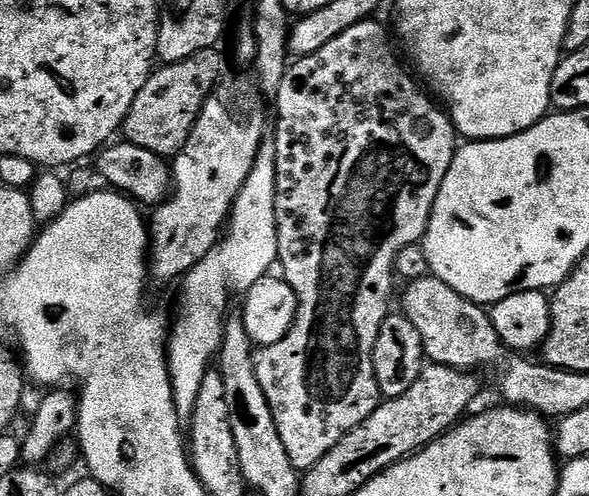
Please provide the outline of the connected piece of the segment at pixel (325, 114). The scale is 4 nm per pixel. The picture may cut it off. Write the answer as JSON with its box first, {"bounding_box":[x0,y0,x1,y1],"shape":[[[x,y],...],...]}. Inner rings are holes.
{"bounding_box":[254,20,456,472],"shape":[[[367,20],[360,24],[352,24],[352,28],[348,28],[348,32],[336,36],[336,40],[328,40],[328,44],[324,44],[324,48],[320,48],[320,52],[309,54],[306,58],[298,58],[295,63],[295,66],[294,63],[287,65],[284,80],[280,80],[280,88],[278,89],[278,97],[276,99],[276,105],[278,105],[278,134],[276,133],[274,143],[276,144],[276,224],[278,225],[277,265],[280,267],[281,277],[286,279],[286,283],[290,285],[292,292],[296,292],[296,296],[298,297],[298,315],[294,321],[294,327],[288,332],[288,336],[284,336],[284,340],[280,340],[280,344],[272,344],[257,351],[254,359],[254,367],[256,368],[256,376],[260,380],[260,388],[264,388],[264,396],[268,396],[268,404],[272,408],[272,416],[276,420],[276,428],[280,432],[280,440],[284,440],[284,448],[288,448],[288,456],[295,468],[300,472],[305,472],[311,470],[329,450],[336,448],[339,440],[348,432],[352,432],[352,428],[356,428],[364,420],[368,420],[368,416],[372,416],[372,412],[378,407],[380,395],[378,385],[376,384],[376,376],[374,375],[372,356],[374,355],[376,336],[380,332],[380,324],[384,324],[387,314],[391,313],[392,310],[390,297],[394,294],[394,282],[396,283],[396,275],[394,273],[396,256],[400,256],[400,252],[404,252],[404,248],[419,245],[423,236],[426,235],[428,220],[432,216],[432,208],[436,204],[436,196],[440,192],[440,184],[444,184],[444,176],[448,176],[448,168],[454,159],[454,151],[456,149],[454,138],[456,139],[456,131],[454,123],[451,122],[450,116],[446,113],[445,109],[421,85],[418,87],[406,75],[404,67],[398,66],[398,58],[394,55],[394,50],[390,47],[389,40],[386,39],[386,30],[378,23],[378,20]]]}

